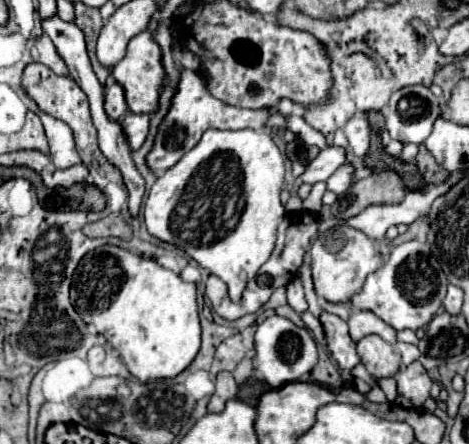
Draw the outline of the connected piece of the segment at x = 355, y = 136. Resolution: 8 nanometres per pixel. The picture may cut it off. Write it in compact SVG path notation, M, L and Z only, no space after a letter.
M353 118L345 124L343 128L347 140L349 140L349 150L363 158L369 150L369 122L365 118Z

